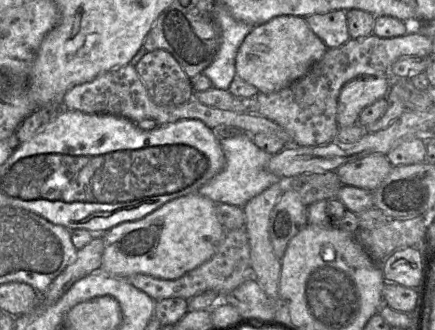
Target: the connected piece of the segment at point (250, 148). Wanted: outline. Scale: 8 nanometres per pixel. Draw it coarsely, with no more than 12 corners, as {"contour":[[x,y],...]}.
{"contour":[[248,133],[220,138],[225,168],[196,194],[243,208],[280,181]]}

